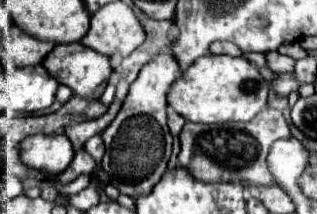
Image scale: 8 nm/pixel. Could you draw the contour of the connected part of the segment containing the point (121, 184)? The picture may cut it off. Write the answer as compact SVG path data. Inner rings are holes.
M172 52L156 54L132 82L130 92L112 120L112 124L102 132L106 144L106 154L102 158L102 168L110 176L110 184L116 186L122 194L138 198L162 178L166 172L168 158L172 154L172 134L166 124L166 92L174 82L180 66Z

